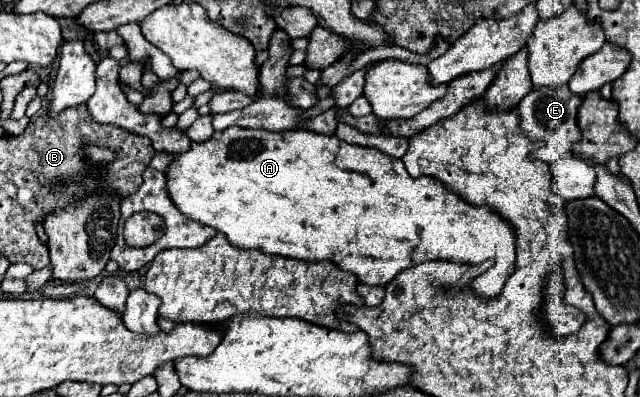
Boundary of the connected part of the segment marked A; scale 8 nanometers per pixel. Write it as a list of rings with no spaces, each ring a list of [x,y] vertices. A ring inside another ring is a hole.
[[[231,126],[223,132],[215,132],[211,140],[203,144],[191,144],[191,150],[185,154],[177,154],[173,164],[167,170],[167,184],[169,184],[169,196],[173,204],[179,208],[181,214],[185,214],[189,220],[201,222],[205,226],[211,226],[227,236],[231,246],[241,248],[241,250],[261,250],[263,254],[277,254],[285,258],[295,258],[295,260],[329,260],[337,268],[353,272],[357,276],[357,282],[369,284],[369,286],[387,286],[399,272],[413,268],[421,262],[427,260],[449,260],[457,264],[481,264],[485,260],[493,260],[493,266],[473,278],[469,282],[469,288],[483,298],[497,298],[507,282],[507,278],[513,274],[513,228],[509,226],[507,220],[503,220],[497,212],[493,212],[487,206],[473,206],[465,202],[461,196],[455,192],[447,190],[443,182],[431,178],[431,176],[421,176],[421,178],[411,178],[399,158],[391,158],[377,148],[365,148],[365,146],[353,146],[337,136],[323,136],[315,134],[309,130],[285,130],[285,132],[269,132],[269,130],[247,130],[241,126]]]

